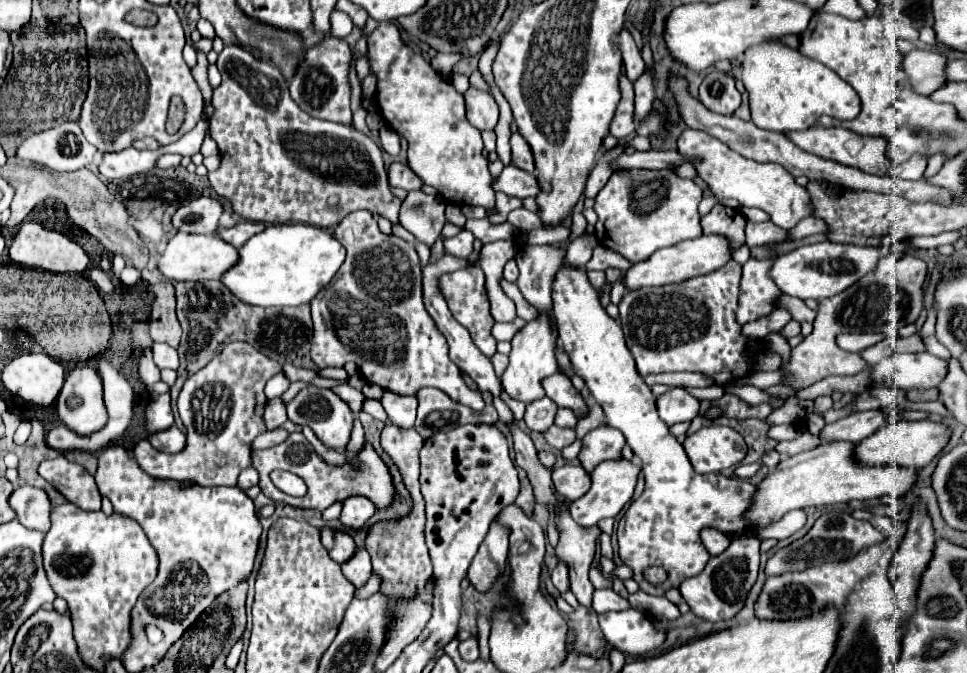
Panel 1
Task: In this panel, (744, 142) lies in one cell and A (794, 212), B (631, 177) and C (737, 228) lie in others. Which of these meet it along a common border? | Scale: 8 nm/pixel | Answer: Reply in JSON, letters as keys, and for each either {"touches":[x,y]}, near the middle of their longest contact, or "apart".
{"A":{"touches":[740,153]},"B":"apart","C":"apart"}

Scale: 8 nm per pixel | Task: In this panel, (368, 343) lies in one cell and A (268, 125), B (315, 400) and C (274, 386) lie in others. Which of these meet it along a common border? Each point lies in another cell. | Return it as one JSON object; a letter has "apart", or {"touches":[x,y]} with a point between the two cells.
{"A":{"touches":[354,210]},"B":"apart","C":"apart"}

